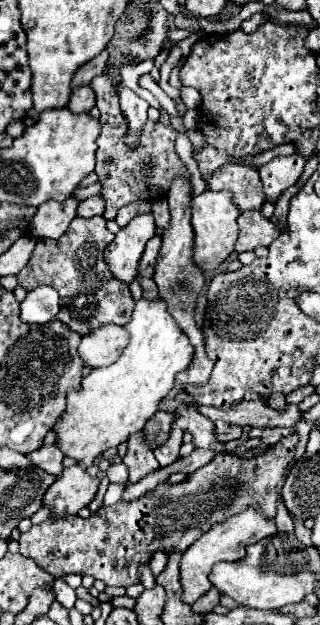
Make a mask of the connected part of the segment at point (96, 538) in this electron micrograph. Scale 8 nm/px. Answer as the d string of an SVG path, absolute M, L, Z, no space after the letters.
M294 433L252 459L242 459L234 453L218 453L204 469L190 473L182 483L158 483L156 489L144 493L140 499L102 507L88 519L78 515L68 515L58 521L46 519L20 535L20 553L34 559L38 567L56 579L78 573L92 575L114 587L140 583L138 567L148 563L156 551L184 553L212 525L222 523L248 507L274 519L278 485L284 481L286 471L294 461L296 441L298 435Z

